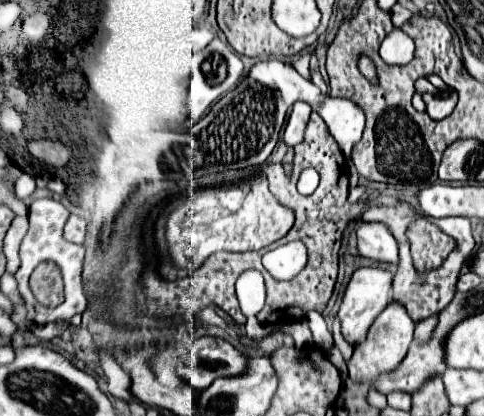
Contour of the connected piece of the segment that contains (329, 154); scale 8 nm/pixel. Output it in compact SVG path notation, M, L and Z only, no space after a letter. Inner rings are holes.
M312 111L307 130L305 130L305 140L299 146L295 146L295 166L293 166L291 178L285 174L281 164L269 164L263 170L263 174L269 180L269 190L273 196L283 206L287 206L295 212L293 228L279 242L283 244L289 240L303 240L309 250L309 262L307 262L307 268L291 280L285 280L285 282L267 280L267 304L259 312L261 324L275 324L277 320L283 320L283 318L287 318L291 322L303 320L307 316L307 312L311 312L311 310L315 310L315 312L325 310L325 306L331 298L335 280L337 280L337 264L339 264L337 252L339 252L339 244L341 244L341 234L343 234L347 222L359 218L365 208L365 204L347 202L349 178L347 168L341 168L343 164L345 164L345 158L339 152L335 138L331 136L323 118L317 112ZM305 168L315 168L321 176L321 182L311 196L301 196L297 192L297 180ZM285 184L287 184L287 188L283 188Z

